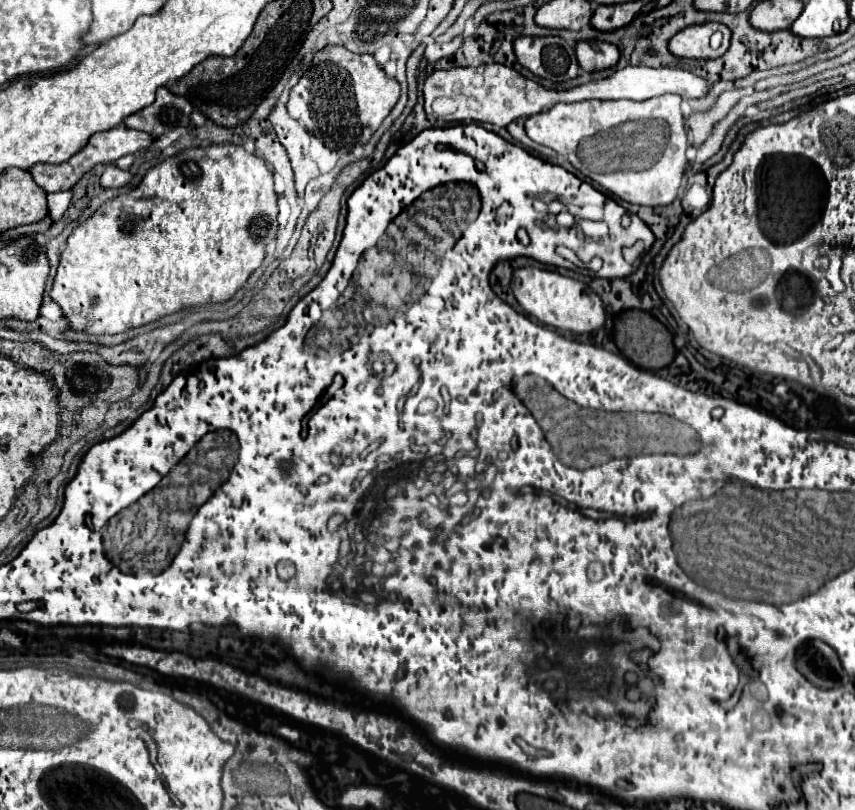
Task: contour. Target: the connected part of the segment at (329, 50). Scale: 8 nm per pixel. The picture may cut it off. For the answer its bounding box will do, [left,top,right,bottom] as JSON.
[288,44,400,150]

